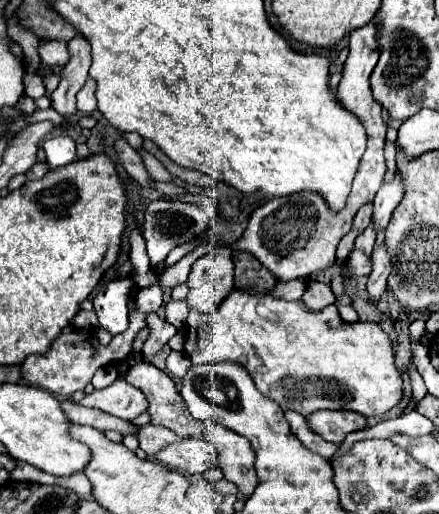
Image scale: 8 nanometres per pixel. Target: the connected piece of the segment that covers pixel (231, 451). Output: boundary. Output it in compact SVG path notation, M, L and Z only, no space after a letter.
M206 422L202 438L208 438L218 448L218 466L222 468L224 480L238 486L244 498L250 498L258 486L258 476L254 470L254 450L248 440L216 422Z

